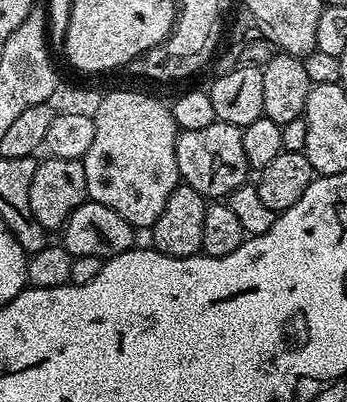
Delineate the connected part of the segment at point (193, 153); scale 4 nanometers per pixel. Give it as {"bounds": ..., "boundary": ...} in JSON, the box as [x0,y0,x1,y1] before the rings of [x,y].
{"bounds":[175,122,251,200],"boundary":[[[215,122],[204,129],[181,131],[175,145],[175,161],[184,186],[195,189],[206,200],[224,200],[250,178],[251,168],[247,153],[243,153],[242,128],[230,123]]]}

